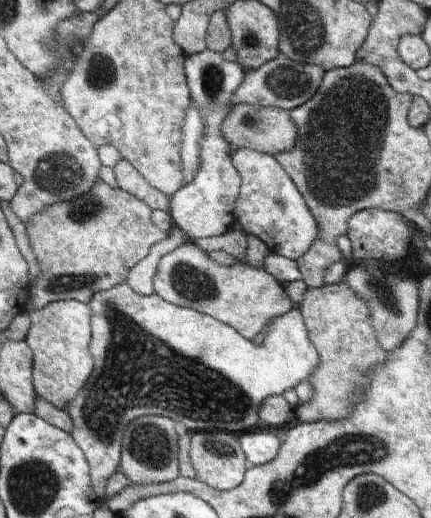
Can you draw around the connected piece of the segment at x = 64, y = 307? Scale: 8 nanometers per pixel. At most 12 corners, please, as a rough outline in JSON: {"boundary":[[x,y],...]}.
{"boundary":[[58,300],[27,312],[33,390],[65,409],[94,367],[93,311]]}

